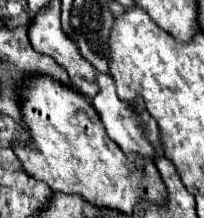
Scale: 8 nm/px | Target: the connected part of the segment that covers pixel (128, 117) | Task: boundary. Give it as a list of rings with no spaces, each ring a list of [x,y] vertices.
[[[97,70],[97,84],[99,84],[99,92],[97,96],[91,100],[93,108],[97,110],[107,134],[111,140],[115,140],[119,144],[119,148],[131,156],[157,156],[159,152],[163,154],[163,148],[159,144],[159,128],[157,128],[157,122],[145,112],[143,104],[137,102],[137,104],[129,104],[125,100],[121,100],[115,92],[115,84],[113,84],[113,78],[109,74],[103,74]]]

